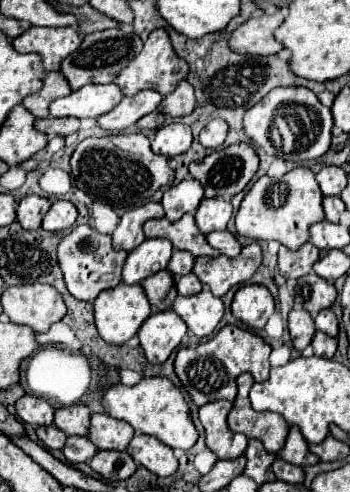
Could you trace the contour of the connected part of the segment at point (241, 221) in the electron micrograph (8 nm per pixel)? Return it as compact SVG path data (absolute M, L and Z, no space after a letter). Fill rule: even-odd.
M296 167L282 175L280 179L262 175L250 187L236 213L236 231L238 235L256 241L276 239L288 249L298 249L308 241L308 227L322 219L324 219L322 191L316 183L316 177L308 167Z

